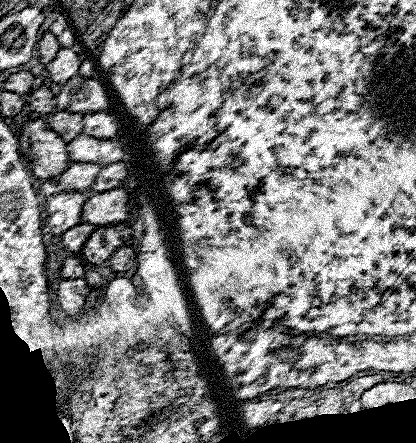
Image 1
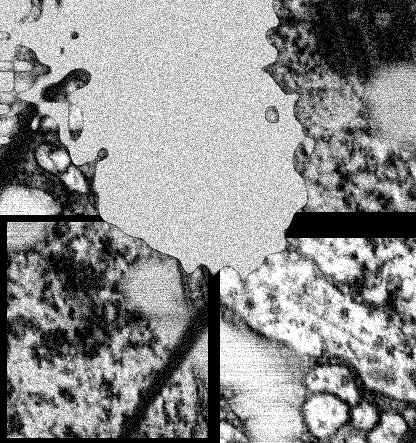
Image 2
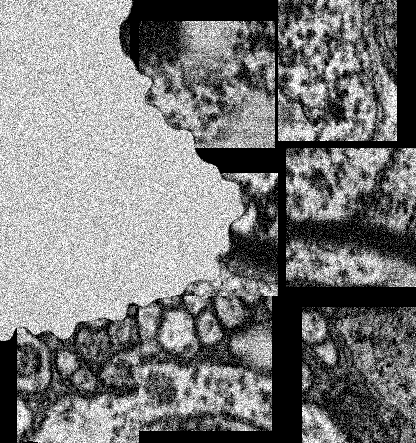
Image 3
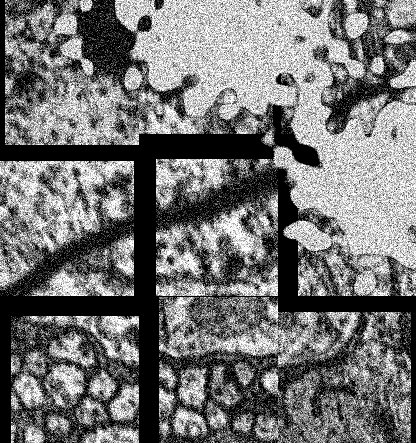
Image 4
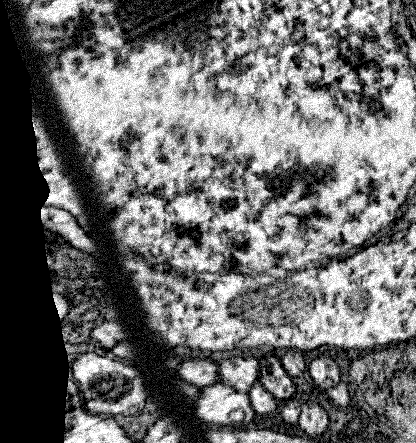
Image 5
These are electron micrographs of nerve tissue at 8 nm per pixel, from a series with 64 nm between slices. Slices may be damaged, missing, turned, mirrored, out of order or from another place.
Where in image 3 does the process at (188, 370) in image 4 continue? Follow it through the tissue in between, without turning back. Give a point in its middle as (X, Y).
(196, 296)

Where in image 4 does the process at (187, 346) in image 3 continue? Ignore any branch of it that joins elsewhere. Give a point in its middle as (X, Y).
(183, 417)

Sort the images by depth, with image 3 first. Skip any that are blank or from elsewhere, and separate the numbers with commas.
3, 5, 1, 4, 2

